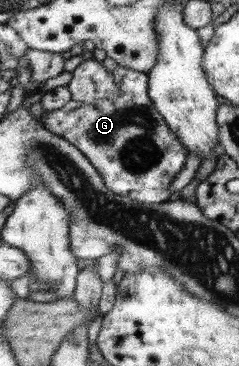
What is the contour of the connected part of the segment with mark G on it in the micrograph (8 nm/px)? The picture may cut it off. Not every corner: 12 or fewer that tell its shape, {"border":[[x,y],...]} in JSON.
{"border":[[118,65],[117,97],[71,99],[47,130],[81,150],[114,194],[169,200],[188,156]]}

